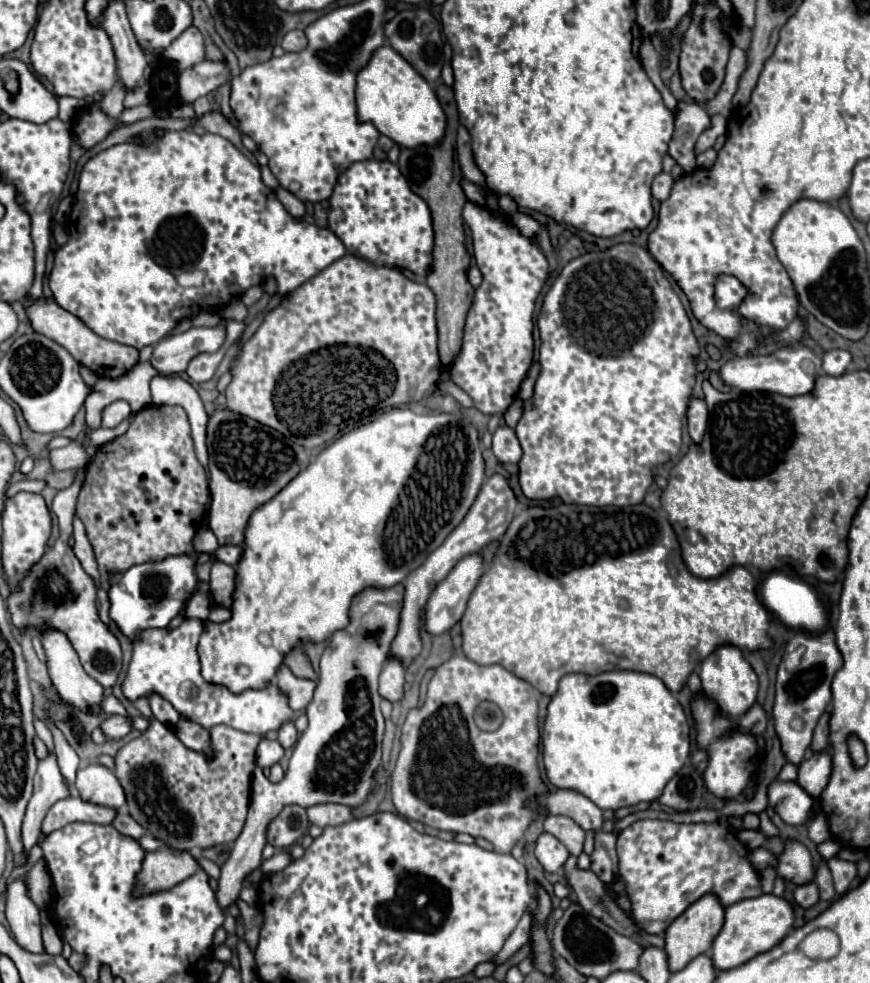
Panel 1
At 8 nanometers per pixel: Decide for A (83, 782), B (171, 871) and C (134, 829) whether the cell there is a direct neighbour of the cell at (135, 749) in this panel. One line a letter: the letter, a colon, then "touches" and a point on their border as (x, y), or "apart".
A: touches (120, 786)
B: touches (178, 851)
C: touches (135, 820)

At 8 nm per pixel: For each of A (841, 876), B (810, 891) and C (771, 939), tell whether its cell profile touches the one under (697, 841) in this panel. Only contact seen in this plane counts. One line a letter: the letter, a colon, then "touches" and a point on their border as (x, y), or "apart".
A: apart
B: apart
C: touches (744, 898)

